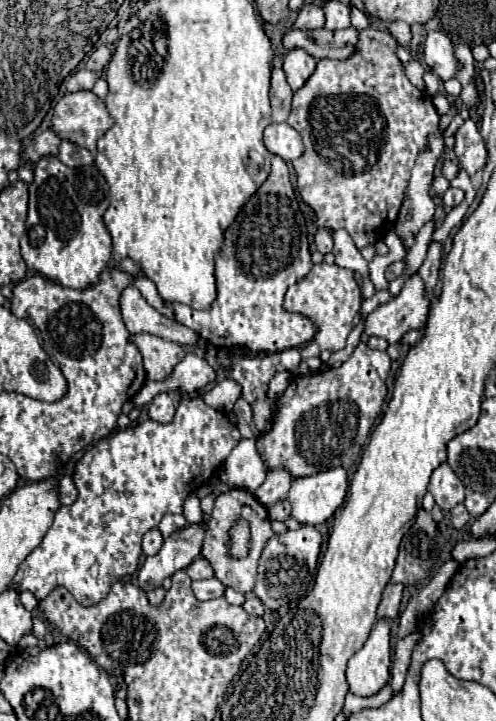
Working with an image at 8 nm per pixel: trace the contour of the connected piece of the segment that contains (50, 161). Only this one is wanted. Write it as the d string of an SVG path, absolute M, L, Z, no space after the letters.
M46 156L34 166L34 180L28 186L30 190L30 206L26 220L26 234L20 242L22 258L26 266L48 278L58 280L66 288L86 288L94 284L100 272L108 266L112 242L110 234L102 222L102 214L110 206L108 184L96 166L86 168L68 168L56 156Z

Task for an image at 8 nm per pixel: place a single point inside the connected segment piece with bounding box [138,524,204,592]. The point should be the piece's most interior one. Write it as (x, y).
(180, 549)

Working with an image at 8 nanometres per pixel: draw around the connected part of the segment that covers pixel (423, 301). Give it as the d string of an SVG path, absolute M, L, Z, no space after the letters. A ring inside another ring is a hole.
M418 274L406 280L402 292L376 308L366 320L366 334L384 338L388 344L400 342L408 330L422 330L426 326L430 298Z

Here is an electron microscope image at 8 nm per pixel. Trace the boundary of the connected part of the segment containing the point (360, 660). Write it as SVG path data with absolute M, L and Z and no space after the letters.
M378 620L370 638L348 662L348 684L356 696L374 696L390 678L390 628L386 620Z

